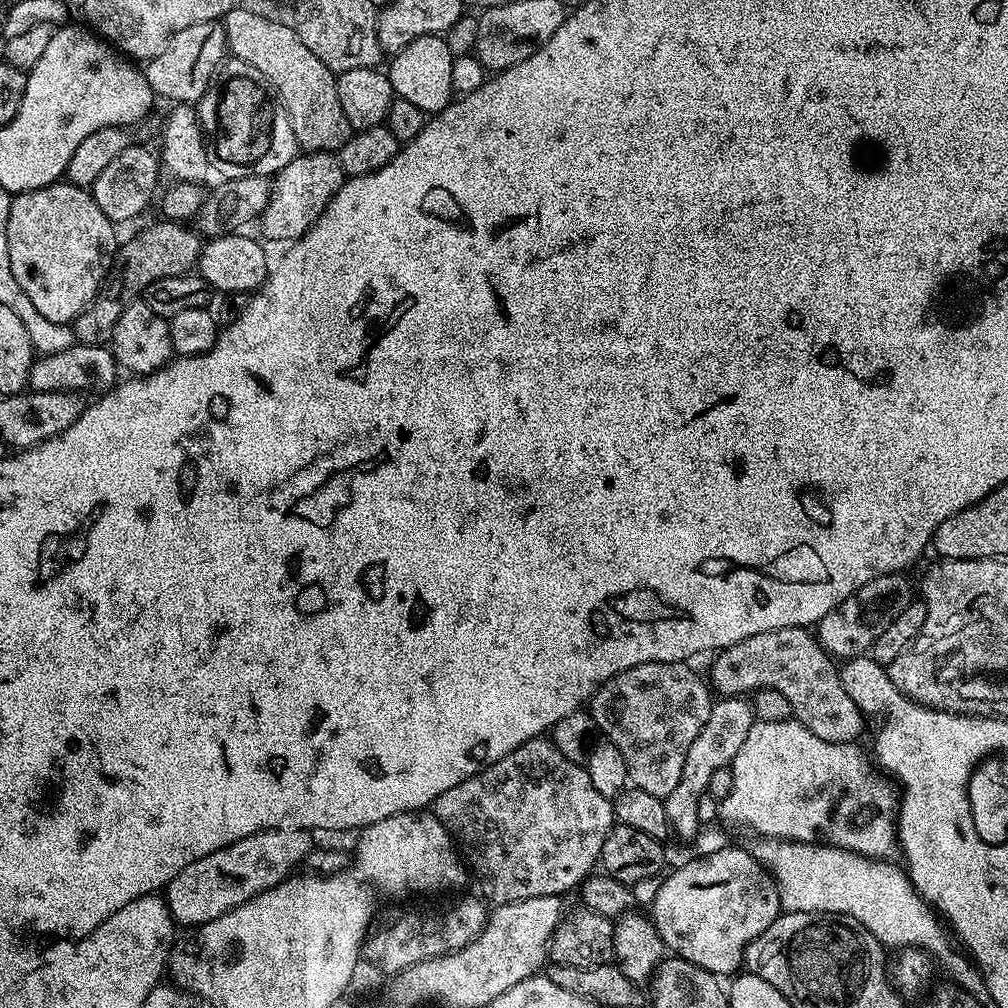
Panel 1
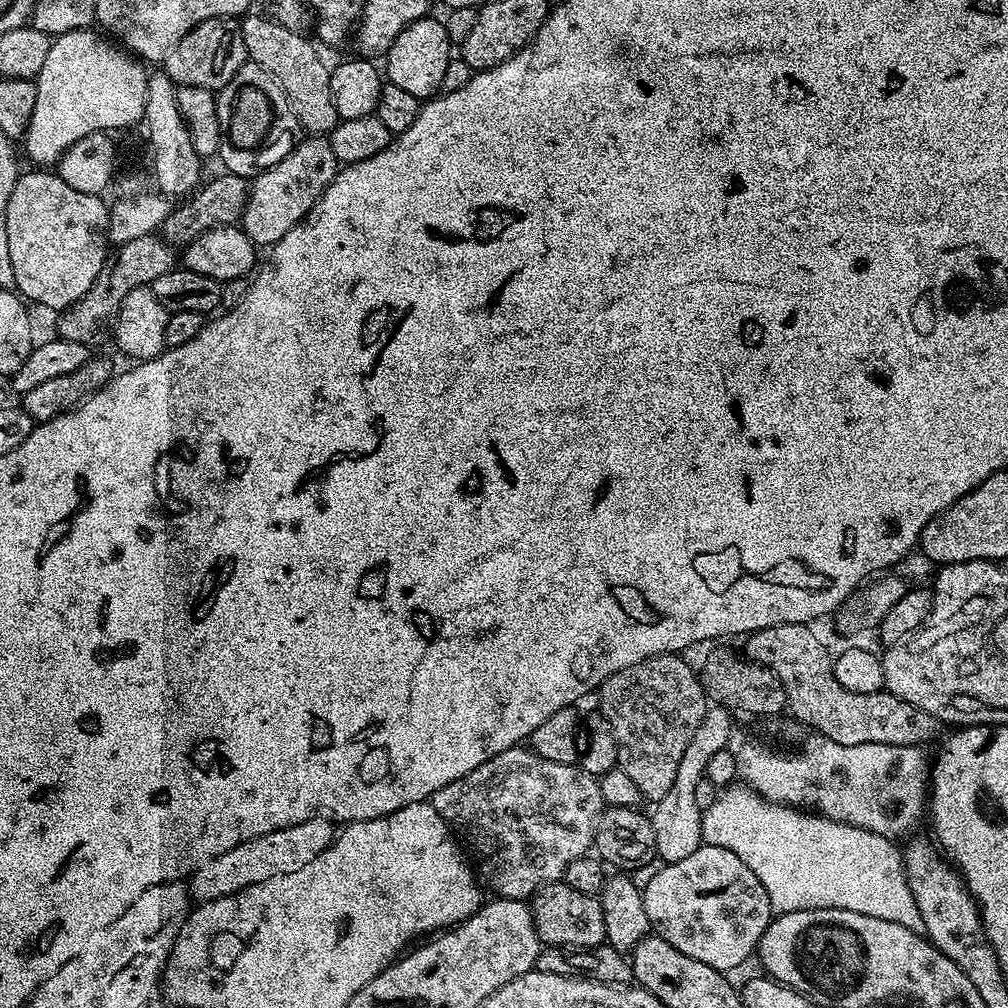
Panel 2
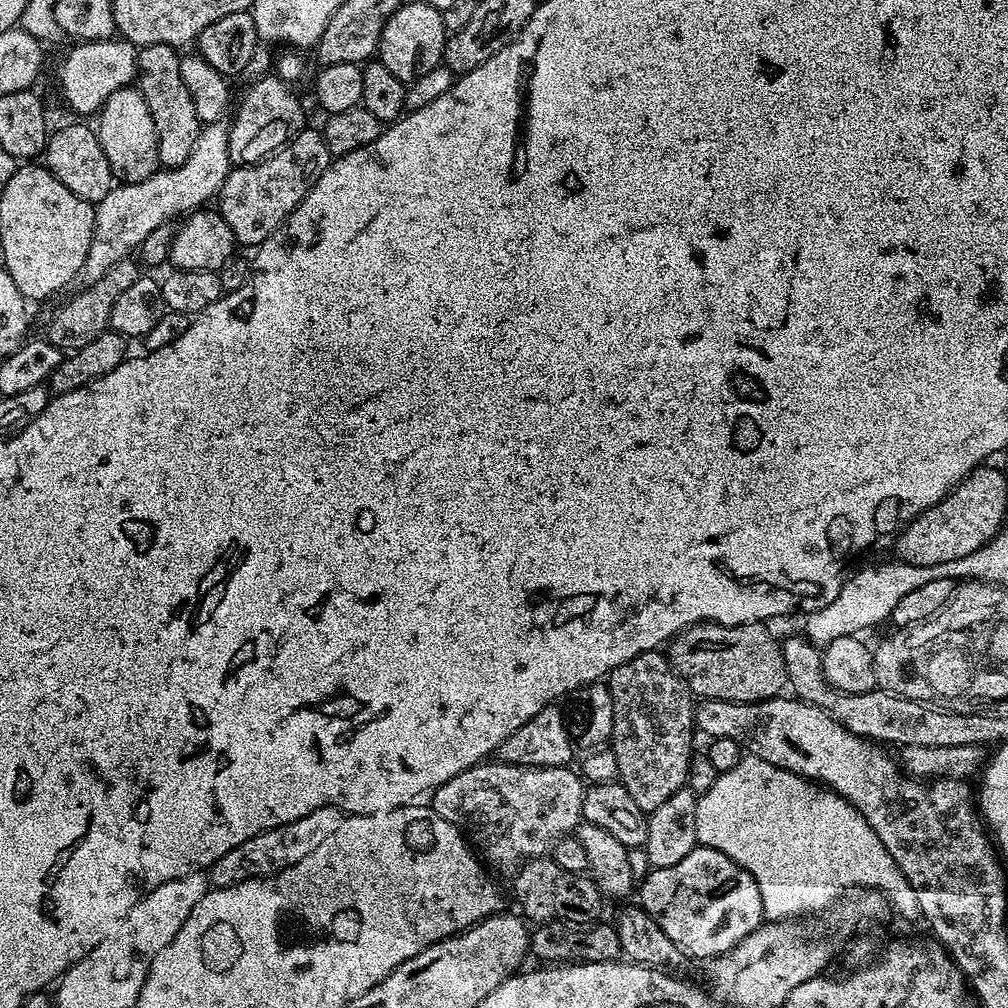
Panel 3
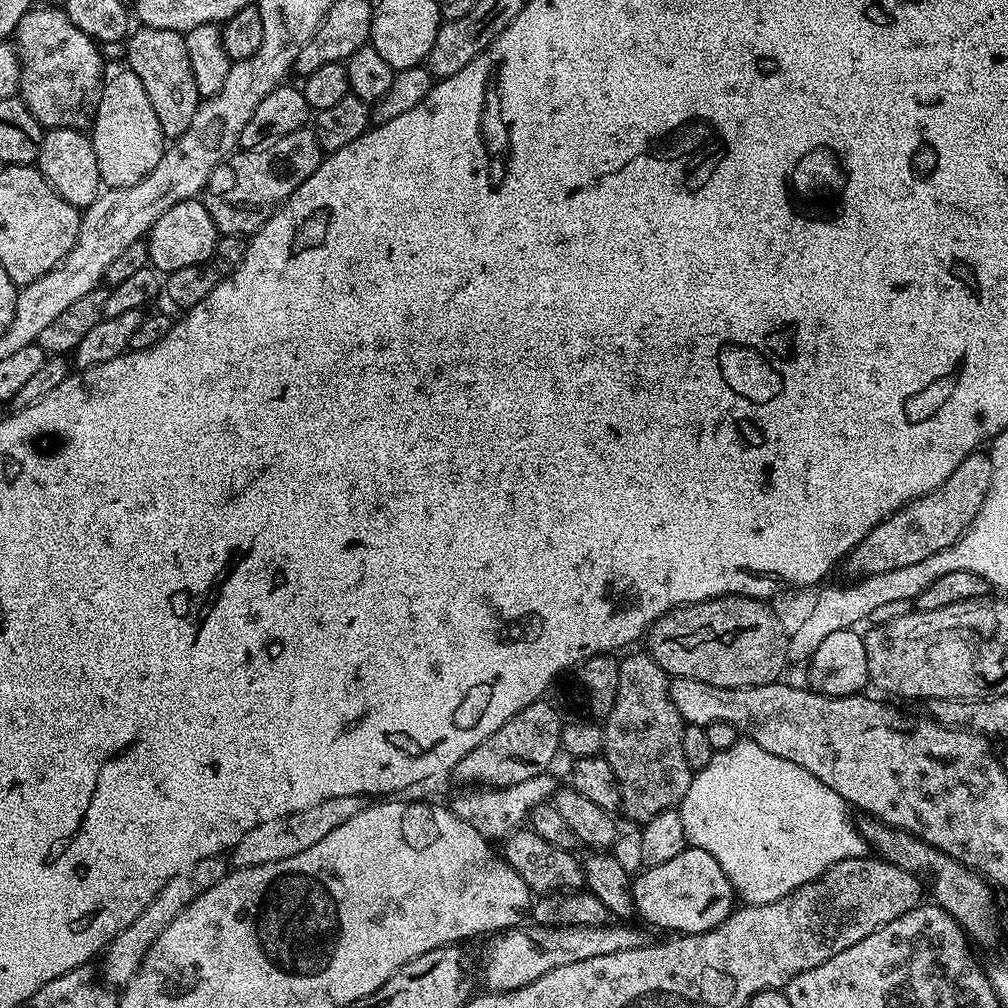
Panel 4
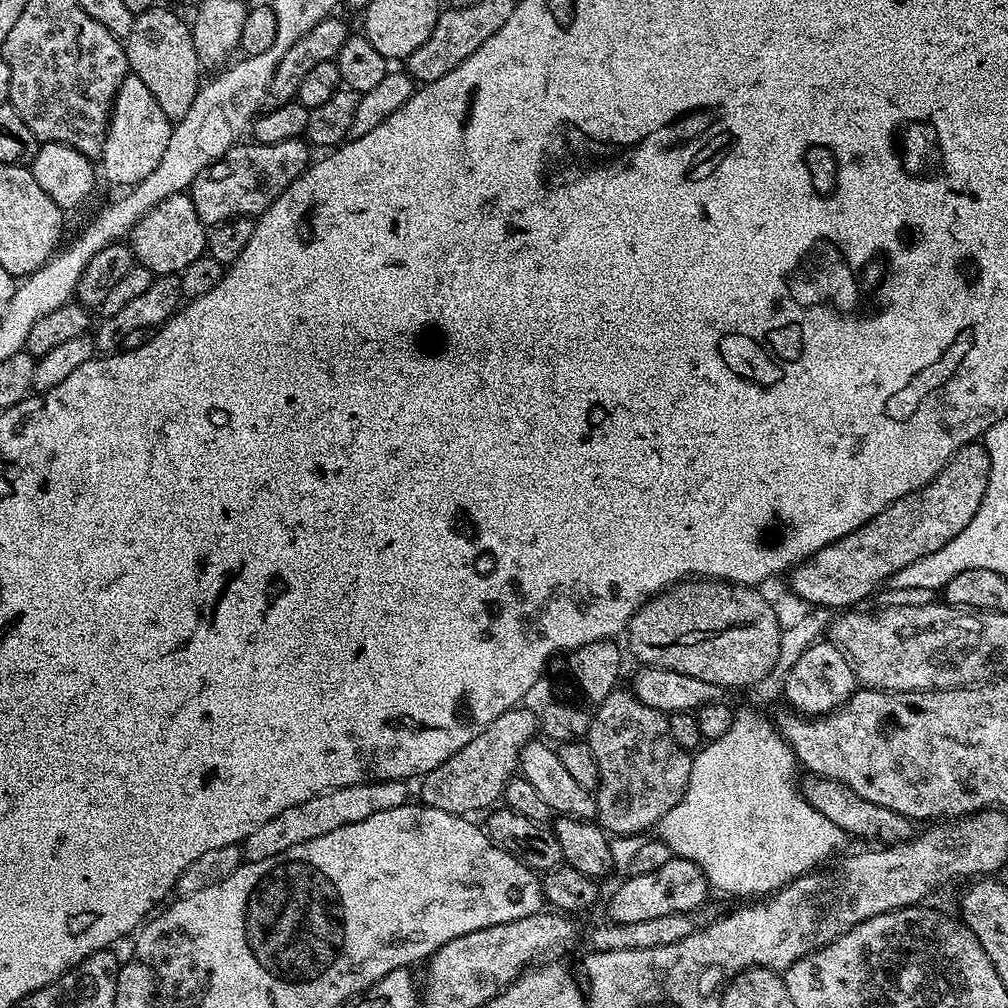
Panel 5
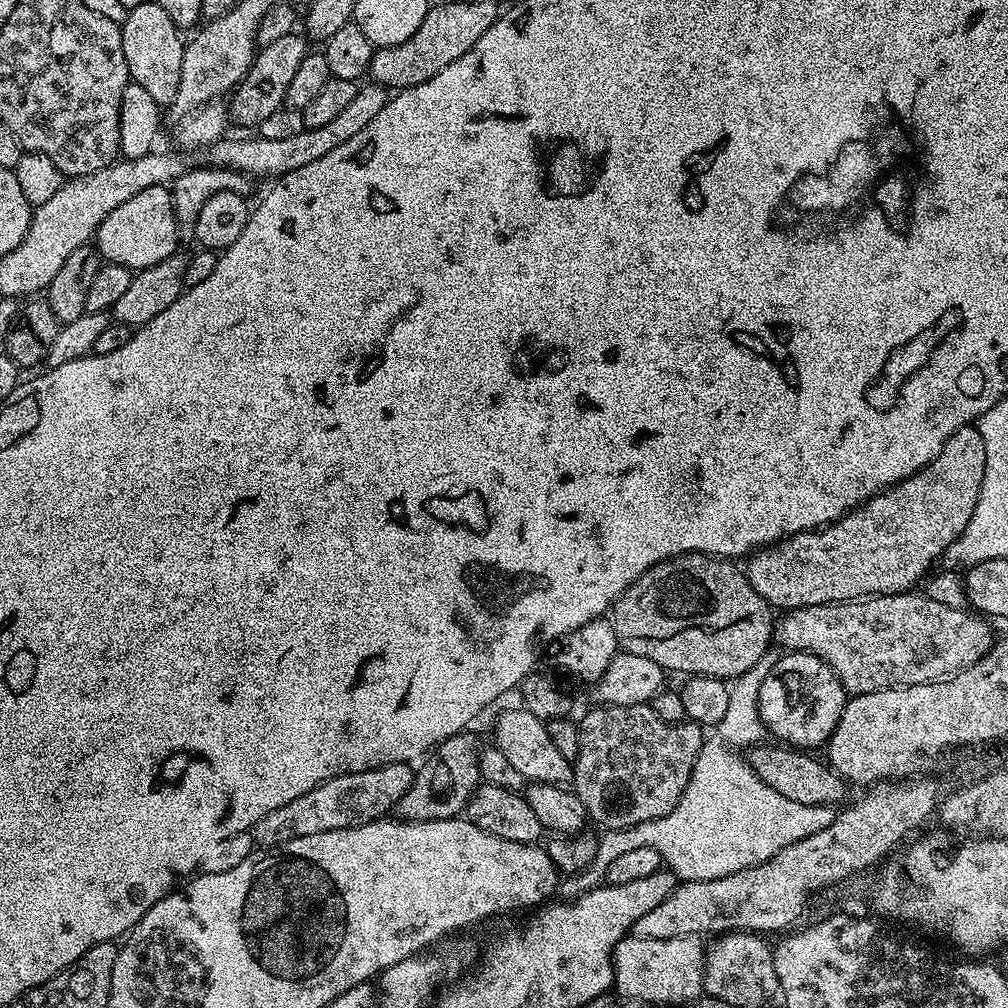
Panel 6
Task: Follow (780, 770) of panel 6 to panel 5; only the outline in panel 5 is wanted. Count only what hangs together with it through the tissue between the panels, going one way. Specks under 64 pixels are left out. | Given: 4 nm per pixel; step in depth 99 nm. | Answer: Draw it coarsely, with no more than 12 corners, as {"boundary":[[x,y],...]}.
{"boundary":[[811,774],[804,801],[849,837],[891,846],[914,824],[850,786]]}

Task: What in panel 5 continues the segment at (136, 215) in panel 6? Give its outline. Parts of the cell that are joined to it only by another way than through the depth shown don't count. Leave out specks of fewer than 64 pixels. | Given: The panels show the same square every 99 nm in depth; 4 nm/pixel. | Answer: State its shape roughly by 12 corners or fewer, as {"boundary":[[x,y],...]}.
{"boundary":[[188,192],[132,227],[135,263],[176,276],[205,255],[205,221]]}

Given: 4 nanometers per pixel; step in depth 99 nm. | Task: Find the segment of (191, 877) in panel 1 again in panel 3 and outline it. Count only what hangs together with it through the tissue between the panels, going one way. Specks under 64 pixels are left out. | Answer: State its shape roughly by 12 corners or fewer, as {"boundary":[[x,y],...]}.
{"boundary":[[339,808],[260,832],[222,854],[211,883],[225,888],[302,862],[338,830]]}

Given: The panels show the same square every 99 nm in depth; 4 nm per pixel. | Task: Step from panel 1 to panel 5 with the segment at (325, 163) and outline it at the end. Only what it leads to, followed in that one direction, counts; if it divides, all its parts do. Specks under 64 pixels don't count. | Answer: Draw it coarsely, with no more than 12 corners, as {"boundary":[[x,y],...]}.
{"boundary":[[303,139],[256,144],[253,172],[194,178],[198,218],[259,217],[308,168]]}

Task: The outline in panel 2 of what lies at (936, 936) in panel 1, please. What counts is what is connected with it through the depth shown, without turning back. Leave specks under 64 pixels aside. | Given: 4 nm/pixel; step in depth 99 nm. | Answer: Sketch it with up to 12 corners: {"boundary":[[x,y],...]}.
{"boundary":[[750,787],[703,843],[754,870],[773,913],[841,908],[923,929],[901,849]]}

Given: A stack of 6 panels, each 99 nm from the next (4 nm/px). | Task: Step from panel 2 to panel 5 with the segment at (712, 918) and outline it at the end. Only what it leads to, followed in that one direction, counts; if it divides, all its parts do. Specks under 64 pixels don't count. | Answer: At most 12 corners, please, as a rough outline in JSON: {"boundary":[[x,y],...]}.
{"boundary":[[674,858],[628,876],[612,896],[617,924],[695,913],[710,893],[704,871]]}

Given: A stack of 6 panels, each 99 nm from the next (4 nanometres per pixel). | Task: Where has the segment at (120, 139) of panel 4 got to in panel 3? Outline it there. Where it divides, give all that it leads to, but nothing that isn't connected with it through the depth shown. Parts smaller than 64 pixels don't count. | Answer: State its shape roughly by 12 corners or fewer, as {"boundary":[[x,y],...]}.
{"boundary":[[139,87],[115,90],[94,124],[117,181],[159,167],[157,131]]}

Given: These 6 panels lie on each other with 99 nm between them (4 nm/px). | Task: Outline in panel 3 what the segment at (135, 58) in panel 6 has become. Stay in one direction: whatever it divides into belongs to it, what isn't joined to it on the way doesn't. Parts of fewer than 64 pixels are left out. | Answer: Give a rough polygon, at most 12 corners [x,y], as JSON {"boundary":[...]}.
{"boundary":[[171,44],[137,51],[135,79],[177,168],[202,127]]}

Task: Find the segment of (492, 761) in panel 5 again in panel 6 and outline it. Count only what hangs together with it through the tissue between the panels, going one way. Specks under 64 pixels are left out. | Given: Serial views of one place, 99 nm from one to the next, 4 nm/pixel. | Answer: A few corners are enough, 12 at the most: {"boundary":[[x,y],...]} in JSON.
{"boundary":[[465,730],[437,744],[394,809],[401,821],[450,820],[481,783]]}

